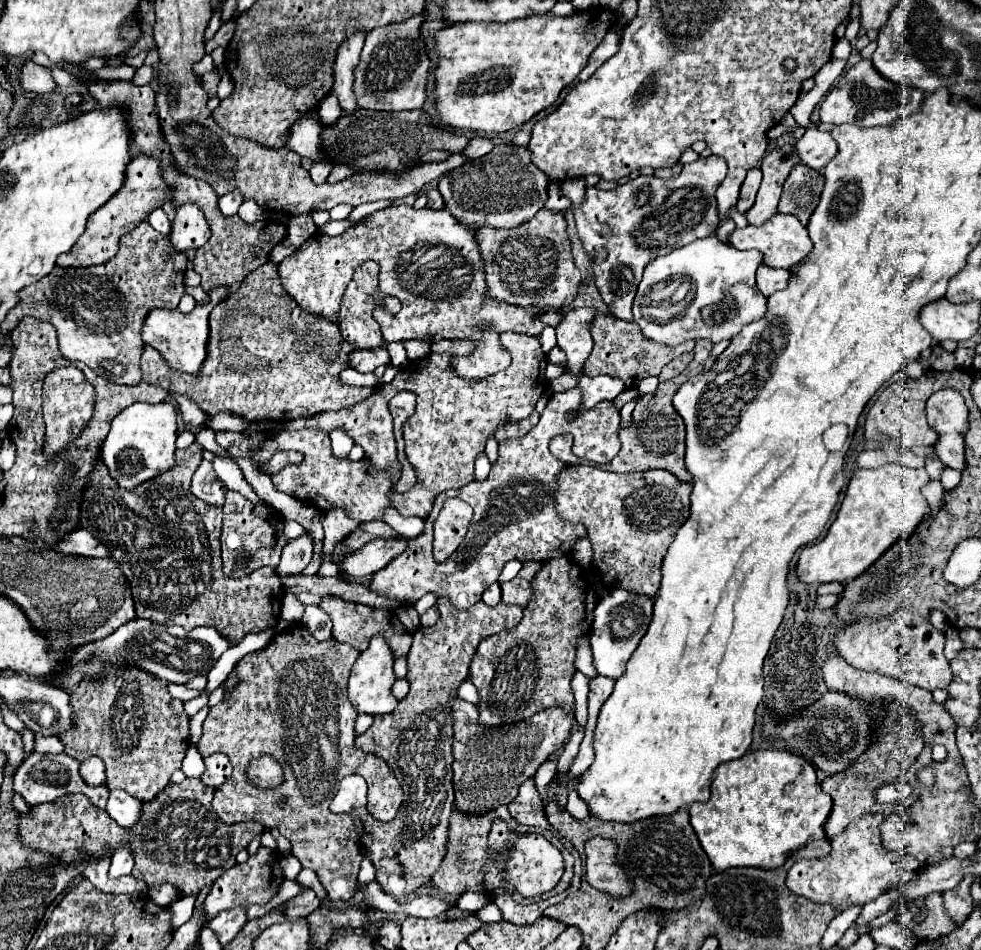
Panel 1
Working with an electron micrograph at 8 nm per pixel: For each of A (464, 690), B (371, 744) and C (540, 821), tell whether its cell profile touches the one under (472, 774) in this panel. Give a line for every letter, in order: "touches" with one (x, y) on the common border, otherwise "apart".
A: touches (467, 701)
B: touches (452, 753)
C: touches (518, 790)

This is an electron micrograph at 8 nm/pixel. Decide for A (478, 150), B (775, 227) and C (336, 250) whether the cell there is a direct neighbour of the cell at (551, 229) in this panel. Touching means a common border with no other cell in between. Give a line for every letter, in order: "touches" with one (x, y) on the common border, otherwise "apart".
A: apart
B: apart
C: touches (501, 299)

